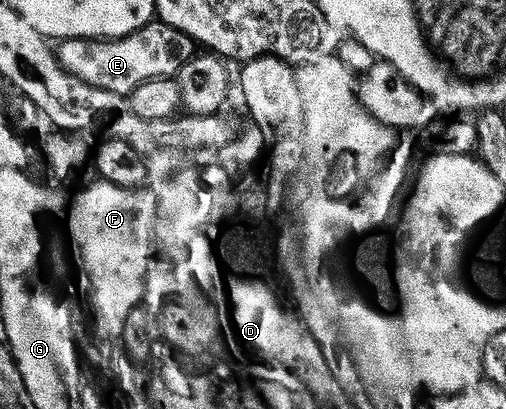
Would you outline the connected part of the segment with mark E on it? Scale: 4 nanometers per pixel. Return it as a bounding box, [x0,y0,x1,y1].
[55,18,194,97]

